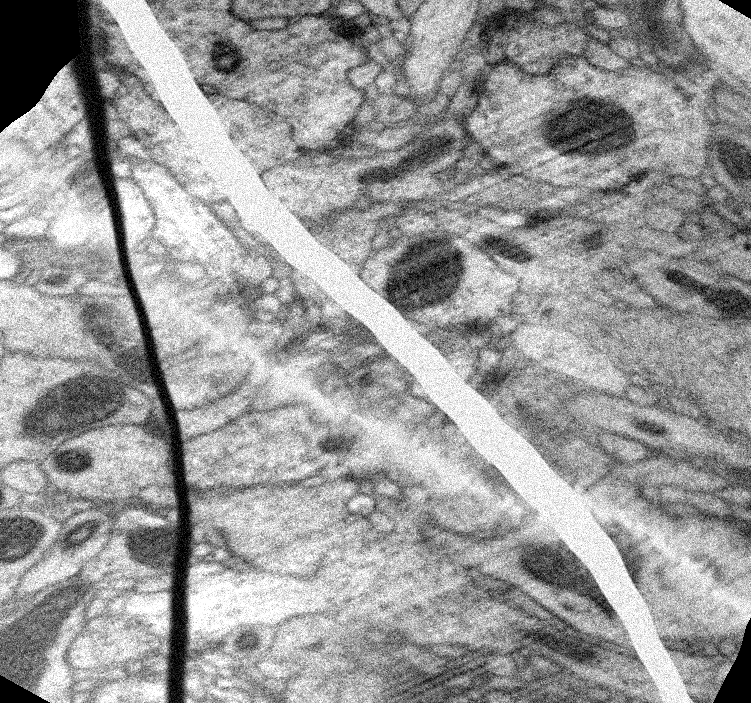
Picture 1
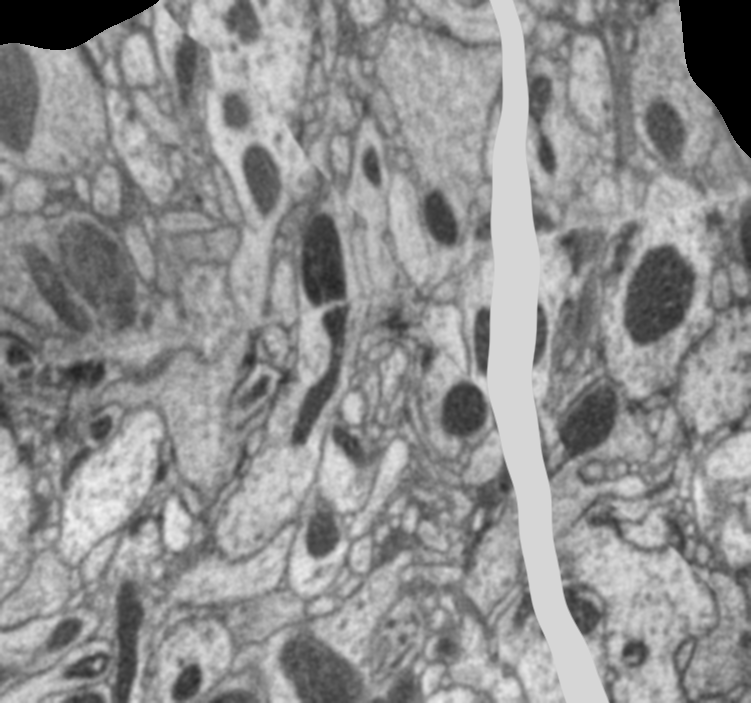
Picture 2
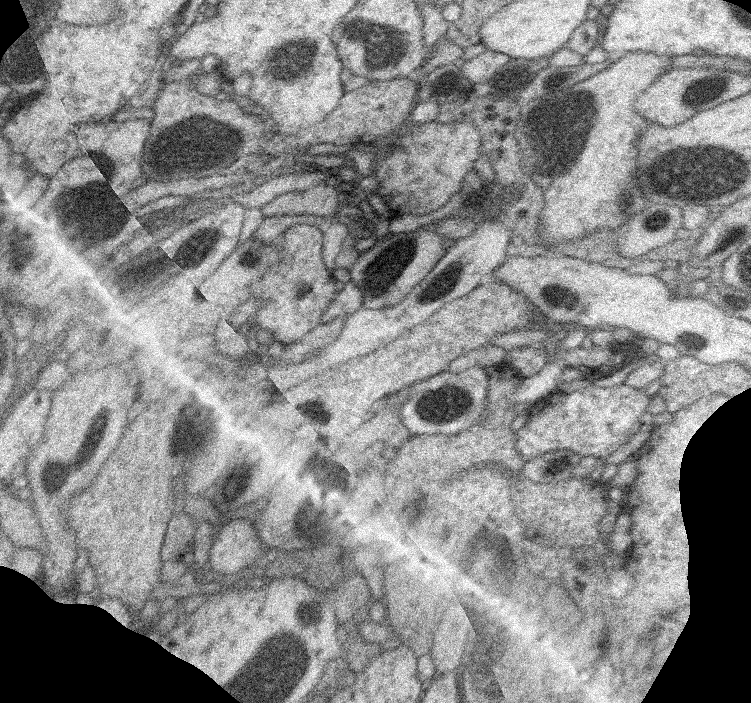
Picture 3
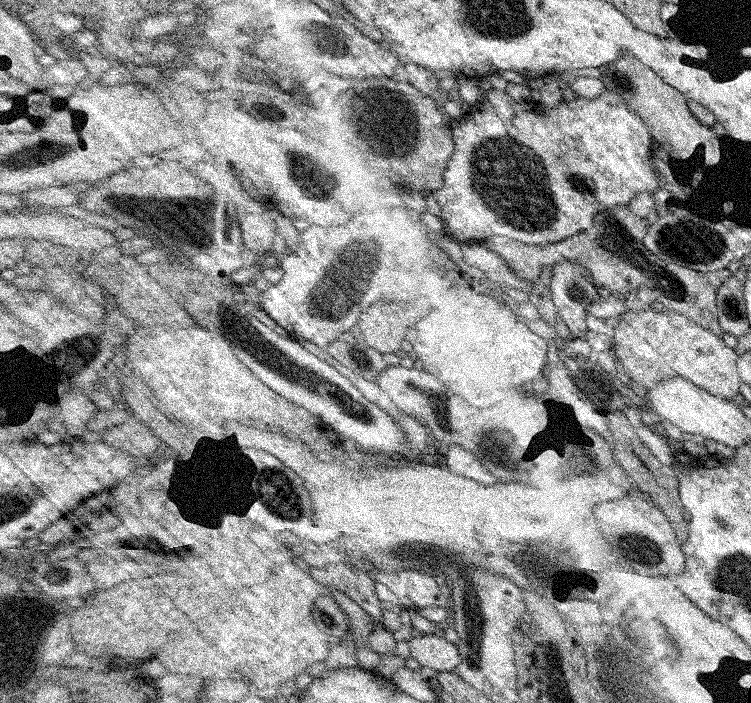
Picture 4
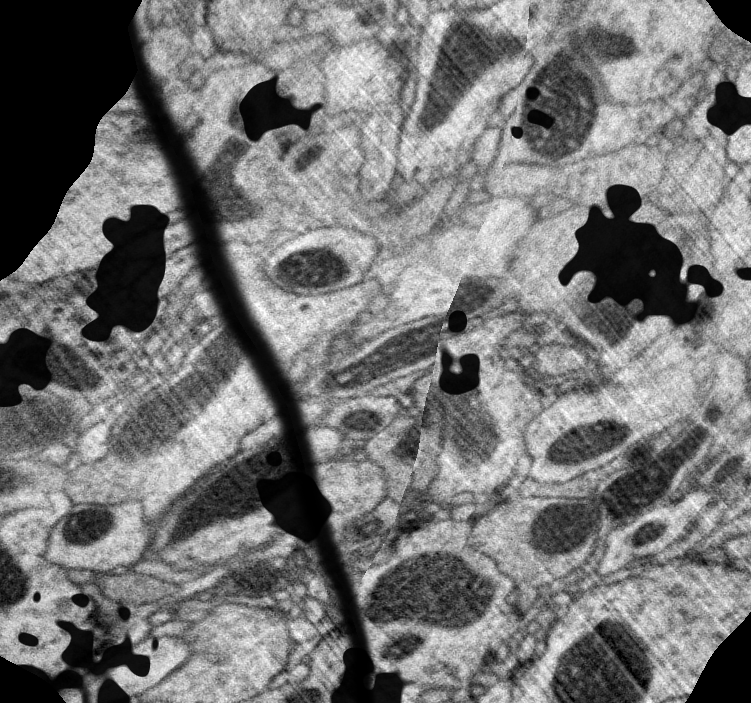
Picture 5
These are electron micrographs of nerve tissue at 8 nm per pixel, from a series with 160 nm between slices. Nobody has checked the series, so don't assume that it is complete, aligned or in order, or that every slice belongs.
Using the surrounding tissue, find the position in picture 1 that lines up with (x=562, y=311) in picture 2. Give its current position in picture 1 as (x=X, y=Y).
(x=533, y=217)

